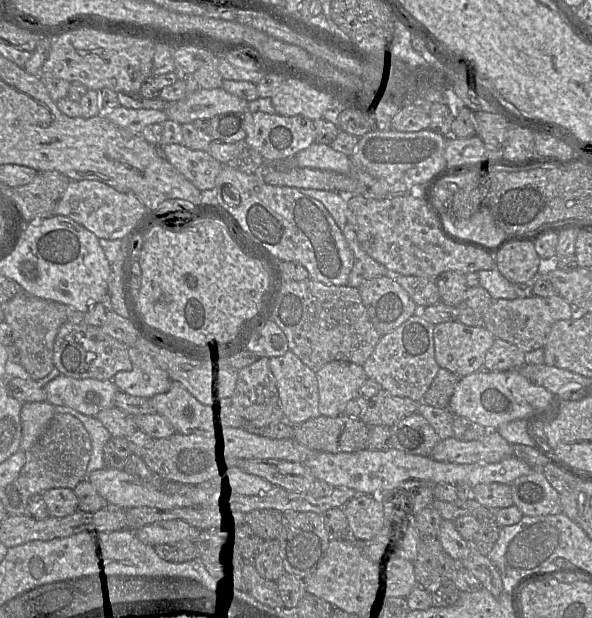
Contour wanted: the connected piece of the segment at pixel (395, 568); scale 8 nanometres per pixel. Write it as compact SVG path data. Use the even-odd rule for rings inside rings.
M405 560L377 562L377 578L383 595L389 600L407 600L418 586L414 564Z

